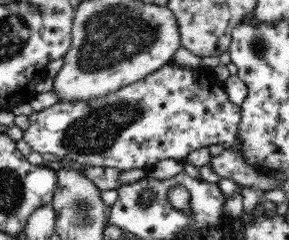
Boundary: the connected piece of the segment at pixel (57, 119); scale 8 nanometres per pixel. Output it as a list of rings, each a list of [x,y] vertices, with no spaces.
[[[174,61],[161,66],[146,78],[134,82],[116,92],[90,102],[62,102],[29,116],[30,124],[23,130],[23,139],[38,154],[56,154],[60,158],[78,162],[82,166],[102,166],[120,171],[147,172],[160,160],[176,159],[183,161],[193,150],[209,147],[211,144],[224,144],[241,156],[239,131],[241,110],[230,102],[222,81],[211,71],[187,68]]]

